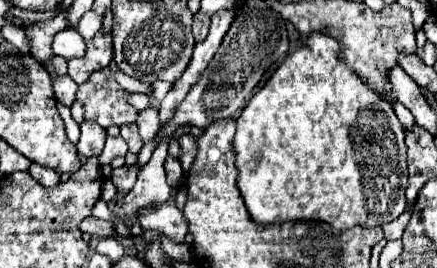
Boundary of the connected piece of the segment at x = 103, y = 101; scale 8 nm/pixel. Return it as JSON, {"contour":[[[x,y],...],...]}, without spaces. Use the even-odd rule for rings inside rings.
{"contour":[[[106,67],[90,81],[82,83],[76,93],[76,101],[84,107],[84,119],[94,121],[100,127],[108,129],[110,125],[136,123],[138,109],[130,105],[130,93],[122,89],[114,77],[114,71]]]}

